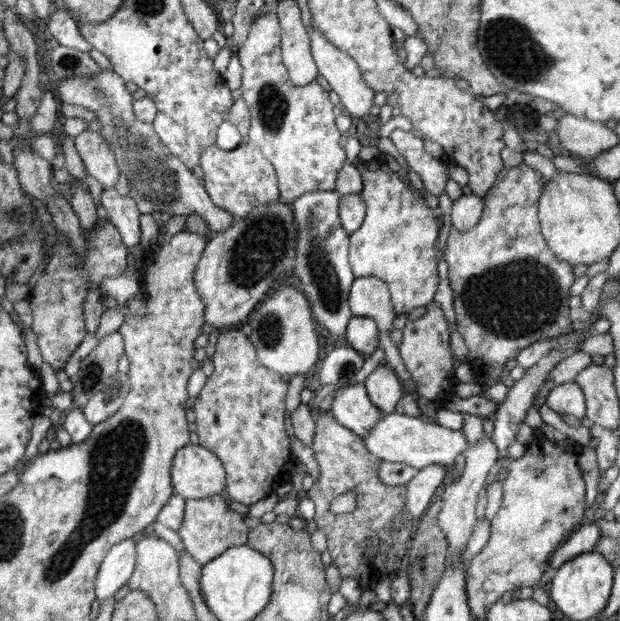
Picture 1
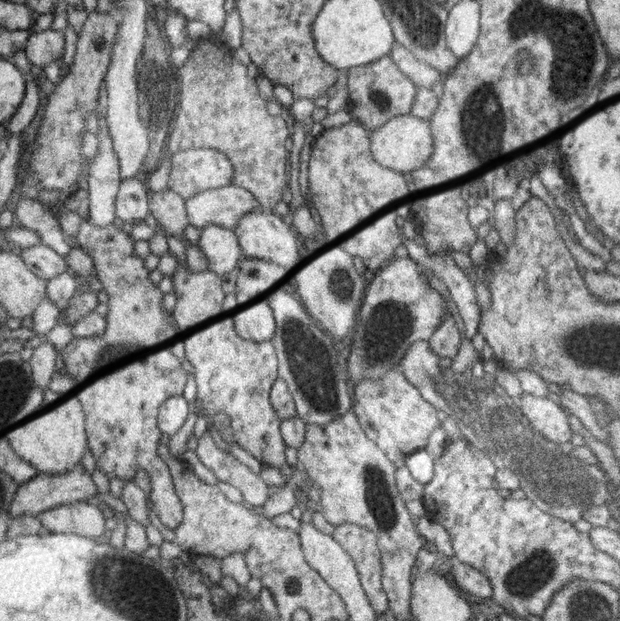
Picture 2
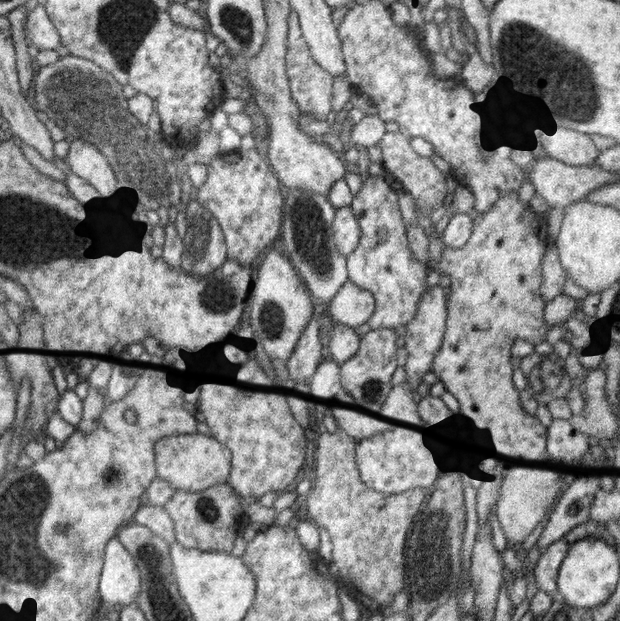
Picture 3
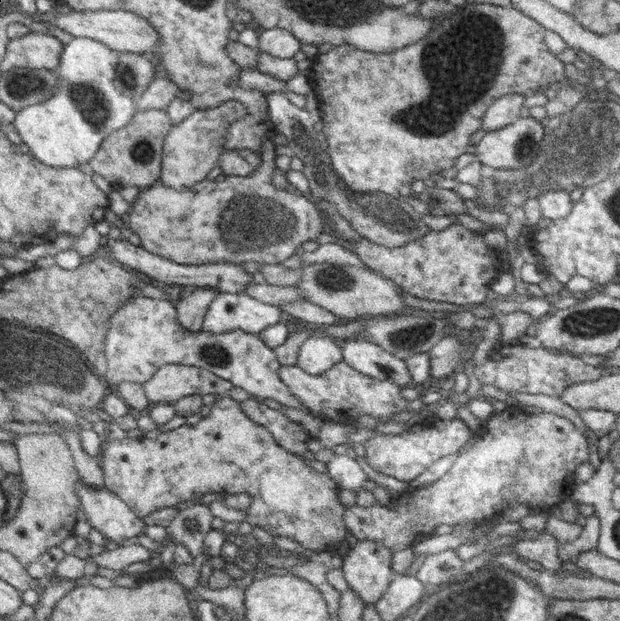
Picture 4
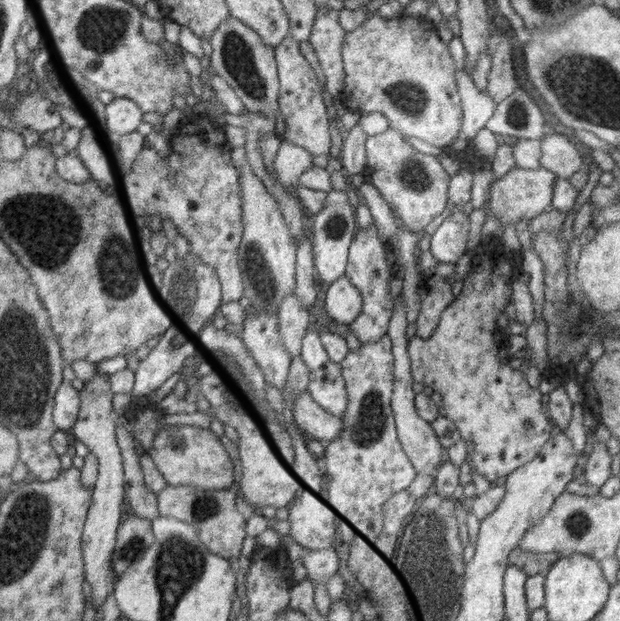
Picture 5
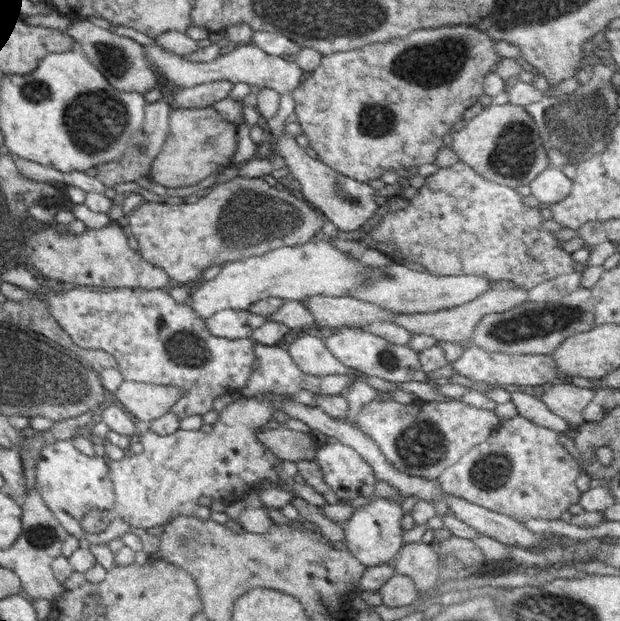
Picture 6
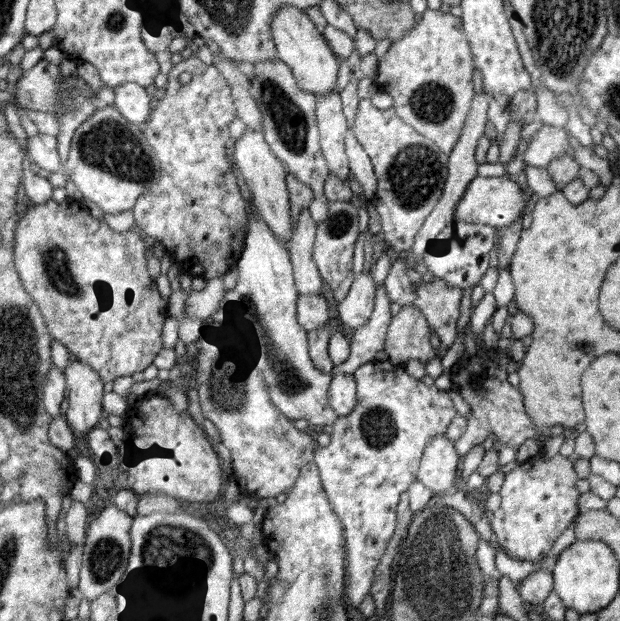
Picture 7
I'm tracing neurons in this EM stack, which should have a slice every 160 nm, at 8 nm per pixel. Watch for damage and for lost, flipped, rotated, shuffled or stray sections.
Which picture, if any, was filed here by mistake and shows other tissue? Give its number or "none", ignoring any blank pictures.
none

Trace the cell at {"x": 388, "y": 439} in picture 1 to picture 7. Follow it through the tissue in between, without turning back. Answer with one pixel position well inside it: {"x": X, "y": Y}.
{"x": 265, "y": 299}

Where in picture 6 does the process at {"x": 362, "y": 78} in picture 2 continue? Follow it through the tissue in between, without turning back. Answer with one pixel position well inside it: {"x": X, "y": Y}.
{"x": 143, "y": 147}

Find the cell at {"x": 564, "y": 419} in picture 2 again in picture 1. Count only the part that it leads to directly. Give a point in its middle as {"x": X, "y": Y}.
{"x": 96, "y": 155}

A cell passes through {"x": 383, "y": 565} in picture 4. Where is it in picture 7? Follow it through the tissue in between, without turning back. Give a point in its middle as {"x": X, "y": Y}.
{"x": 497, "y": 202}

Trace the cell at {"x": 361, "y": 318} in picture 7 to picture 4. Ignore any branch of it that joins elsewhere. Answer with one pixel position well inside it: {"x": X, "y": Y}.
{"x": 318, "y": 353}

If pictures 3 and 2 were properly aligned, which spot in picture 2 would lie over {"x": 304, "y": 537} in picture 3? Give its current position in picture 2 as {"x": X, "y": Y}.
{"x": 282, "y": 90}

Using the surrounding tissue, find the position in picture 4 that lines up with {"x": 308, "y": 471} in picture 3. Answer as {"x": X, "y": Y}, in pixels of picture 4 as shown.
{"x": 149, "y": 262}

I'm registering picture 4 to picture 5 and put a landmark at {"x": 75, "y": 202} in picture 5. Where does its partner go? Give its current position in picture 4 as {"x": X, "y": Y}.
{"x": 473, "y": 98}

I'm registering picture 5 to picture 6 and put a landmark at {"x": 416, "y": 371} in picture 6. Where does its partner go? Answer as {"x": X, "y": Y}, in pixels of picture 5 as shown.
{"x": 338, "y": 198}

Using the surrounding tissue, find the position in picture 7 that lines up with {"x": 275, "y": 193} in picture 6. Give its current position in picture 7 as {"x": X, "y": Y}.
{"x": 203, "y": 371}

